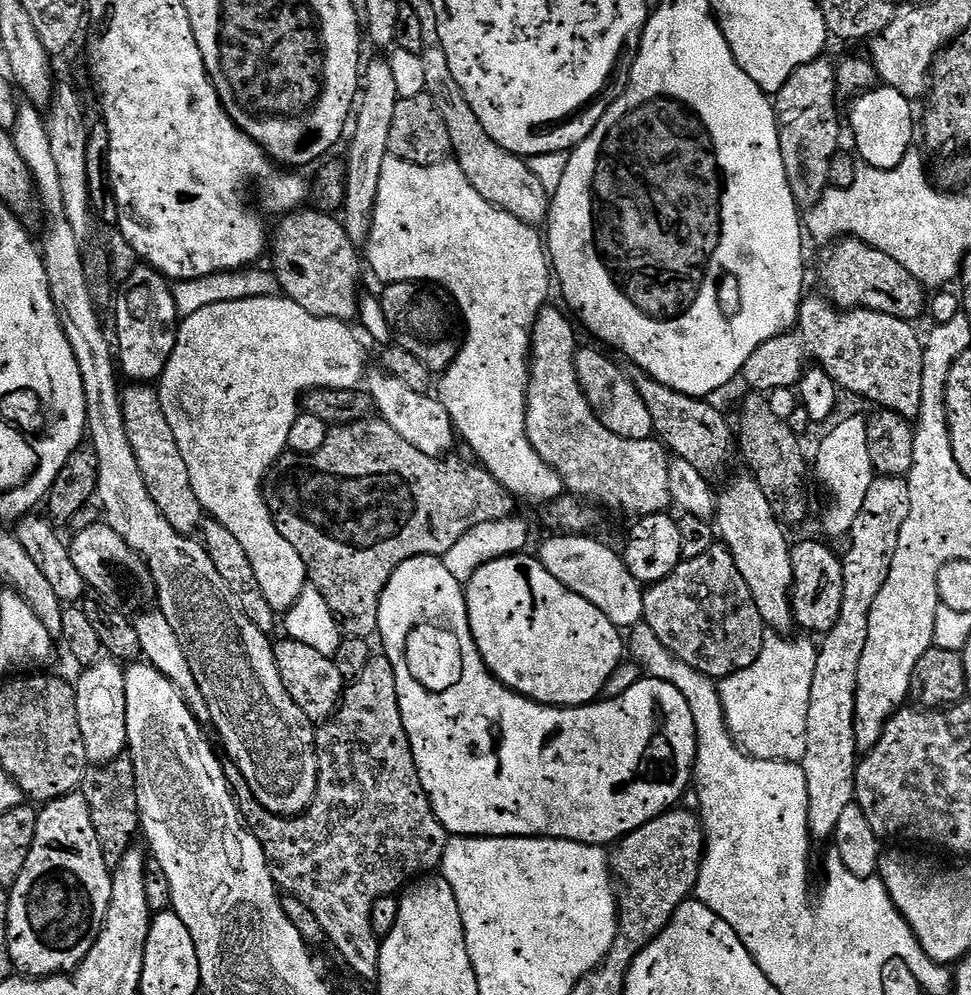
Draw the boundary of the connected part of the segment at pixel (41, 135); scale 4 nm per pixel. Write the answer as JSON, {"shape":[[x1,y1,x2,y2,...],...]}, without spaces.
{"shape":[[33,106,21,107,18,118,16,119,16,127,12,132,12,141,18,146,18,154,22,154,22,158,28,163,32,181,36,184,36,194,39,203,42,205,42,212,48,215,48,229,44,232,44,244,42,240,42,255,44,257,44,265,46,266,46,278,48,279,50,294,56,307,56,313,62,322,62,330,66,334,66,338,78,358,78,366,84,375,84,393,88,398,87,435,90,437,90,446,95,449,98,454,99,466,96,496,102,509,103,519,147,562,148,569,152,572,152,577,156,583,155,599,157,601,160,600,158,611,166,618,166,622,170,622,170,626,174,626,174,634,178,634,178,638,182,642,182,650,186,650,186,658,190,662,190,670,194,670,194,678,198,682,198,690,202,690,202,698,206,698,206,706,210,706,211,727,216,727,216,732,220,735,220,740,224,743,225,750,228,751,228,753,226,753,227,759,233,760,238,766,238,770,242,770,242,778,246,778,246,782,250,786,254,798,258,798,258,802,262,806,266,806,266,810,270,810,275,816,299,816,300,813,312,805,312,799,316,796,316,787,318,786,318,778,320,777,320,767,318,766,318,758,316,757,316,728,314,727,314,722,310,718,306,718,306,714,302,714,302,710,294,702,294,698,290,698,290,694,282,682,282,674,278,674,278,662,274,662,273,641,269,639,265,632,258,630,258,626,254,626,254,622,250,622,250,618,246,618,246,614,242,610,238,598,230,590,230,586,226,586,226,582,222,582,221,576,218,575,218,569,214,567,214,562,210,562,210,554,204,548,203,543,201,543,199,539,193,538,192,536,184,536,178,530,174,530,174,526,170,526,170,522,166,520,162,514,162,510,158,510,154,498,150,496,150,490,146,488,146,482,142,478,142,470,138,468,138,458,134,456,134,446,130,444,130,438,126,438,126,422,124,421,122,402,120,401,122,384,116,381,116,372,118,376,118,360,114,355,114,344,110,339,109,333,108,336,104,333,104,324,100,321,101,309,98,307,96,301,92,299,92,288,88,285,86,255,84,256,83,250,80,249,80,244,82,244,81,237,74,234,74,226,70,226,70,222,64,213,64,195,62,194,62,181,58,178,58,162,54,162,54,154,50,151,50,134,48,133,48,126,41,109]]}

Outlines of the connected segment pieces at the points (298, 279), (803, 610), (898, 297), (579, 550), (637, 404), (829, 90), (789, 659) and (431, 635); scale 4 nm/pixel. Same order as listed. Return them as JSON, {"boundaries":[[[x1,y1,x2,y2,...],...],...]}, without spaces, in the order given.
{"boundaries":[[[319,210,308,211,290,212,275,225,274,243,270,248,270,256,272,252,270,268,276,272,278,281,281,282,283,295,298,306,302,306,302,310,306,310,318,318,334,318,352,322,352,319,357,319,362,295,362,289,360,289,362,256,361,253,360,256,356,253,359,252,358,245,350,242,343,223,335,215]],[[804,540,801,544,793,543,792,565,792,613,797,625,808,632,823,634,829,632,842,614,842,596,844,594,844,560,836,557,832,548,819,544,816,540]],[[840,238,831,245,820,264,820,284,823,295,831,300,837,308,865,308,894,318,916,322,926,312,926,289,919,284,890,254,870,246,864,240]],[[552,534,541,546,540,552,538,551,538,558,542,566,546,566,546,570,550,570,550,574,554,574,558,582,562,582,562,586,566,586,566,590,586,598,590,606,598,606,598,610,602,610,602,614,606,614,606,618,610,618,610,622,614,622,617,628,627,630,636,623,639,625,644,618,645,589,634,578,634,574,630,574,630,570,624,564,623,555,594,537,592,534]],[[581,347,576,353,576,369,582,390,596,411,596,417,618,438,627,440,653,439,652,418,642,394,636,388,636,380,628,377,614,361,603,356,596,348]],[[828,58,803,64,794,70,782,90,774,96,782,166,786,166,786,178,797,205,804,210,813,208,829,189,830,162,838,150,836,139,840,136,836,104,836,70]],[[784,634,765,635,758,662,754,662,754,666,746,666,746,670,724,677,718,687,724,707,724,724,735,744,759,760,785,760,795,764,803,761,806,754,806,714,810,710,810,686,814,682,818,648,808,640,788,639,792,638]],[[439,556,410,558,406,562,402,562,402,566,398,566,398,570,394,570,394,574,390,574,390,582,386,582,386,590,382,590,382,598,378,606,378,640,384,643,384,648,382,648,383,655,387,656,390,663,394,666,394,678,398,686,398,706,402,710,402,726,406,726,406,738,410,738,410,750,414,754,414,766,418,766,418,778,422,782,422,790,426,790,426,798,430,798,430,806,434,810,434,814,440,819,444,829,452,836,544,836,548,840,573,840,574,842,582,842,583,844,612,846,619,842,623,836,628,836,634,830,646,826,646,822,650,822,654,818,662,815,663,812,677,807,683,801,680,799,683,798,684,791,687,788,689,791,690,785,693,783,694,769,696,767,694,714,690,714,690,702,686,702,686,698,682,698,682,694,671,682,643,678,636,685,631,686,630,690,626,690,624,694,619,695,618,698,614,698,613,700,600,698,591,704,582,705,581,708,553,708,550,704,540,704,537,700,531,700,522,694,518,694,512,688,507,688,486,666,486,662,474,642,474,634,470,630,468,597,466,595,465,585,458,578,454,578,454,574,450,574,450,570,446,570,444,561]]]}

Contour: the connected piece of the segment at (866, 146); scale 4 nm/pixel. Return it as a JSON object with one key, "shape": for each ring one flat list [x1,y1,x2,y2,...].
{"shape":[[877,86,872,91,851,101,852,136,856,139,854,152,867,167,878,170,896,168,906,158,912,144,913,101,907,100,898,90]]}

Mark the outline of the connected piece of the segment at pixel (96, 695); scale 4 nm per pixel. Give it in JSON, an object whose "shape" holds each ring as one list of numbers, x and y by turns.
{"shape":[[101,658,81,672,84,673,74,680,78,723,89,761,93,765,103,766,111,760,121,759,128,746,125,669,111,658]]}

